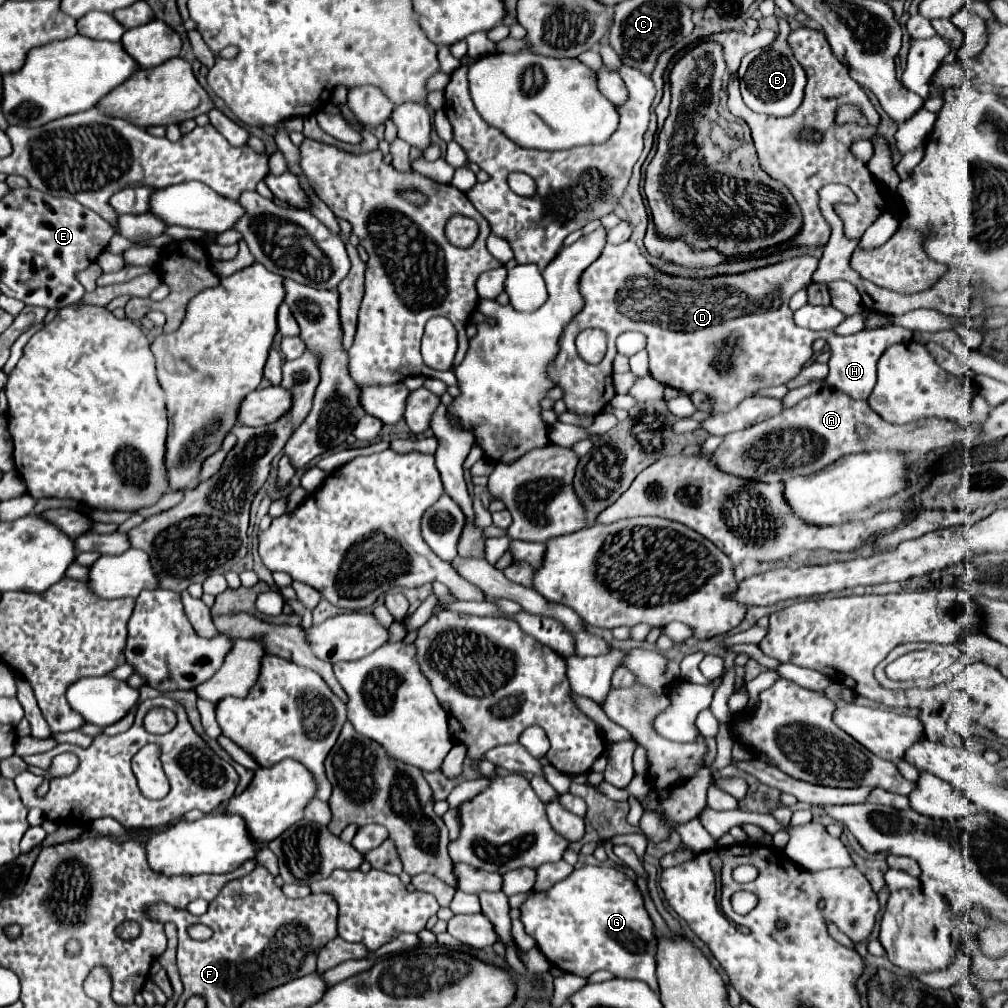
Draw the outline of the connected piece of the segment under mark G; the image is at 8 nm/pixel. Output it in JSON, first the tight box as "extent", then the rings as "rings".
{"extent":[520,866,658,992],"rings":[[[584,866],[576,868],[568,878],[560,880],[546,892],[534,892],[520,908],[522,924],[526,932],[536,940],[542,954],[554,968],[562,972],[590,976],[596,970],[608,970],[616,978],[632,978],[646,982],[654,992],[658,992],[656,980],[656,952],[658,936],[654,922],[650,920],[644,898],[636,882],[632,882],[624,872],[610,866]]]}

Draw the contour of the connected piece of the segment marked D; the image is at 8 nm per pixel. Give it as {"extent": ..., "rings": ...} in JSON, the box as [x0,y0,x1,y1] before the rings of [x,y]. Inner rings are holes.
{"extent":[546,240,822,418],"rings":[[[628,240],[628,242],[624,242],[624,244],[618,244],[618,246],[606,244],[604,250],[602,250],[602,254],[600,254],[600,256],[582,272],[582,276],[580,276],[580,292],[582,292],[582,298],[584,298],[582,312],[578,312],[578,316],[574,316],[574,320],[570,320],[570,324],[564,328],[562,340],[558,340],[558,356],[548,364],[546,374],[550,376],[550,380],[552,380],[558,388],[564,390],[562,400],[564,400],[568,412],[572,412],[572,414],[576,414],[576,416],[590,416],[590,418],[594,418],[594,416],[598,416],[598,414],[602,412],[602,408],[604,408],[604,406],[614,398],[614,394],[616,394],[616,390],[614,390],[614,380],[612,380],[612,360],[614,360],[614,356],[616,356],[616,346],[614,346],[616,338],[618,338],[622,332],[630,330],[630,328],[646,328],[646,351],[648,353],[649,370],[650,374],[652,374],[652,378],[658,380],[660,384],[672,386],[672,388],[682,390],[682,392],[702,392],[702,394],[706,394],[706,396],[712,400],[712,412],[714,412],[714,414],[730,412],[730,408],[738,406],[744,398],[754,396],[754,394],[756,394],[758,390],[762,390],[762,388],[788,384],[790,380],[794,380],[794,378],[800,374],[800,370],[806,366],[806,362],[810,362],[810,358],[812,358],[812,342],[814,342],[816,338],[820,338],[822,332],[814,332],[814,330],[806,330],[806,328],[796,326],[788,302],[790,302],[790,298],[792,298],[802,286],[806,286],[806,284],[812,280],[812,274],[814,274],[816,268],[818,268],[818,260],[816,260],[814,256],[796,256],[796,258],[788,258],[788,260],[782,260],[782,262],[776,262],[776,264],[770,264],[770,266],[764,266],[764,268],[754,268],[754,270],[738,272],[738,274],[716,274],[716,276],[712,276],[712,278],[682,278],[682,276],[670,276],[670,274],[662,272],[660,268],[648,264],[648,258],[640,252],[640,248],[638,248],[632,240]],[[586,328],[600,328],[600,330],[604,330],[606,336],[608,336],[608,350],[606,350],[606,356],[604,356],[604,360],[602,360],[600,364],[586,364],[586,362],[578,356],[578,352],[576,352],[574,340],[576,340],[576,336],[578,336],[582,330],[586,330]],[[656,360],[658,360],[658,368],[666,368],[666,374],[656,374],[656,368],[654,368]]]}

